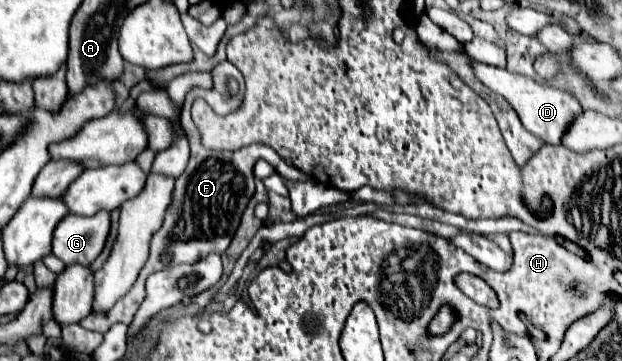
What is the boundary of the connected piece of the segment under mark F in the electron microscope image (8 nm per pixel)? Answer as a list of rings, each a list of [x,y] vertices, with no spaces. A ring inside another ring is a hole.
[[[223,60],[219,62],[213,70],[211,70],[211,78],[213,78],[213,88],[211,90],[204,90],[203,88],[191,88],[185,96],[185,106],[183,106],[183,114],[181,114],[181,120],[183,120],[183,128],[189,136],[189,142],[191,142],[191,160],[185,168],[185,172],[175,180],[175,190],[173,190],[173,200],[167,208],[167,214],[165,214],[165,220],[161,224],[161,228],[153,234],[151,238],[151,252],[149,252],[149,260],[147,264],[143,266],[143,270],[139,272],[139,278],[137,282],[133,284],[133,288],[103,316],[103,314],[95,314],[91,312],[83,322],[81,326],[87,328],[87,330],[95,330],[95,332],[101,332],[105,334],[115,322],[123,322],[123,324],[131,324],[139,304],[143,302],[145,298],[145,278],[151,274],[151,272],[157,272],[157,270],[167,270],[171,266],[177,266],[177,264],[193,264],[193,262],[199,262],[201,258],[207,258],[211,252],[213,254],[223,254],[229,244],[231,244],[231,238],[241,222],[241,216],[243,216],[243,210],[249,202],[249,198],[253,196],[255,192],[255,186],[253,186],[253,166],[259,158],[271,162],[273,166],[277,166],[277,172],[281,176],[285,176],[287,180],[292,181],[307,181],[313,180],[311,175],[308,175],[299,169],[295,168],[291,164],[287,164],[275,150],[271,150],[269,146],[263,146],[263,144],[255,144],[255,146],[245,146],[243,150],[237,150],[237,152],[213,152],[213,150],[207,150],[201,146],[199,142],[199,132],[195,130],[195,124],[191,120],[191,104],[195,98],[235,98],[230,96],[229,90],[227,90],[227,78],[233,76],[239,80],[239,90],[243,88],[243,94],[245,91],[245,80],[242,73],[231,63],[229,60]],[[213,212],[221,212],[221,218],[219,218],[219,224],[213,222]]]

